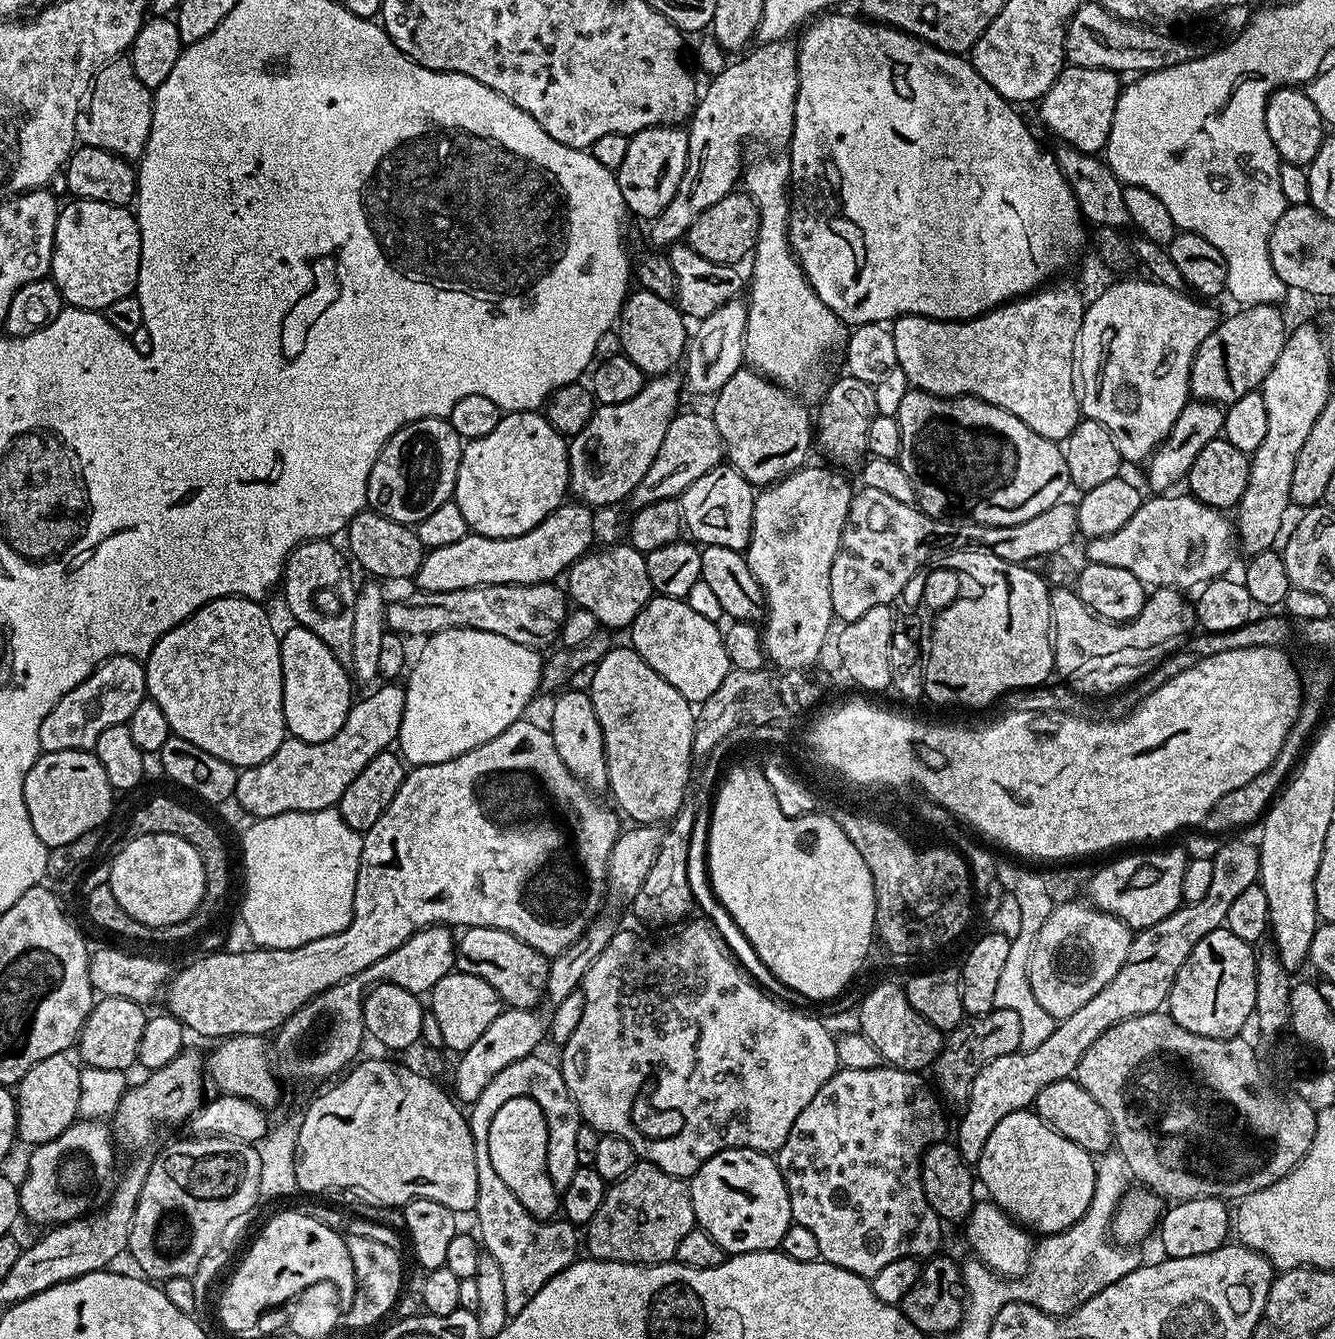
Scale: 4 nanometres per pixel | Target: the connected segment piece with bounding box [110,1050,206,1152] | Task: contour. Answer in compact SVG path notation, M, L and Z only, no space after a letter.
M179 1052L166 1066L151 1069L141 1084L133 1083L124 1093L116 1115L111 1117L110 1131L115 1143L128 1152L144 1152L156 1140L156 1131L163 1124L191 1121L192 1116L205 1103L206 1060L196 1052Z

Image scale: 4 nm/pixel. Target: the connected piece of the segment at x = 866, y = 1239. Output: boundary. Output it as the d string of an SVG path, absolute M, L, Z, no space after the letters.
M881 1066L870 1070L840 1068L810 1098L810 1106L794 1118L790 1134L775 1153L790 1194L793 1221L818 1238L820 1259L827 1264L871 1278L890 1262L914 1256L931 1258L941 1251L940 1215L928 1204L920 1177L920 1160L932 1144L949 1135L950 1124L925 1077L918 1072Z

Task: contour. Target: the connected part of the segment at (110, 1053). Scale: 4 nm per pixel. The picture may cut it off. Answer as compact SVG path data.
M100 996L95 1001L86 1018L86 1022L80 1031L78 1049L80 1056L78 1060L81 1065L97 1068L98 1070L118 1070L127 1073L128 1067L136 1064L136 1055L138 1054L138 1042L142 1042L142 1030L146 1030L148 1016L141 1005L135 1004L130 998L118 998L117 996Z

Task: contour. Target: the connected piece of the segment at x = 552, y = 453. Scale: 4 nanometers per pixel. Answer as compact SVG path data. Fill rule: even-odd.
M510 412L501 415L498 426L477 440L463 445L456 479L454 499L462 518L475 535L510 538L534 530L552 511L565 503L569 495L568 440L550 426L547 415L535 412Z

